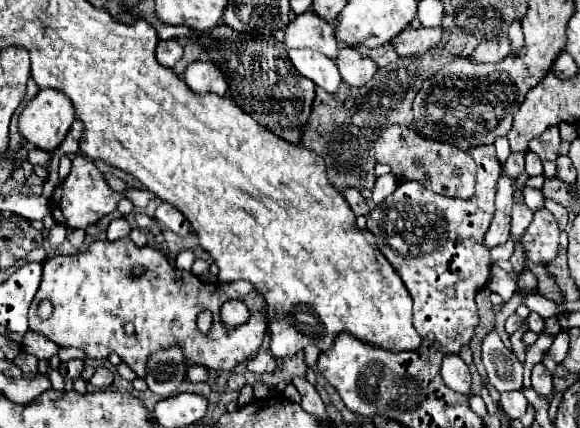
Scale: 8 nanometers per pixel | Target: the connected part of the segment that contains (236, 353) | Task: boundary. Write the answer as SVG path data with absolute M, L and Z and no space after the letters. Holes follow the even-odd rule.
M130 237L122 241L94 241L88 245L86 251L76 255L54 255L42 263L42 283L38 287L38 293L30 305L30 329L48 337L60 347L76 347L88 353L90 359L104 361L110 353L118 353L122 361L126 361L132 371L136 371L138 377L146 375L146 357L150 357L152 351L166 349L166 345L182 345L182 353L190 357L190 365L202 365L206 369L214 371L232 371L238 363L246 361L250 355L254 355L266 335L266 303L262 297L258 297L258 291L254 291L254 285L246 281L234 281L234 283L204 283L190 271L180 271L168 263L168 259L152 247L136 247ZM134 265L142 265L144 273L136 277L132 273ZM48 299L52 303L52 315L42 321L38 317L38 305L40 301ZM228 299L240 299L250 309L250 319L244 325L238 327L226 327L220 319L220 307ZM202 309L210 309L214 315L214 323L210 329L210 335L204 335L196 327L196 317ZM124 323L136 325L136 335L128 337L124 333Z

